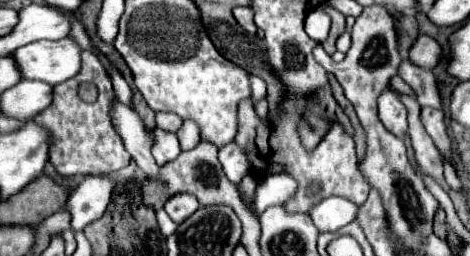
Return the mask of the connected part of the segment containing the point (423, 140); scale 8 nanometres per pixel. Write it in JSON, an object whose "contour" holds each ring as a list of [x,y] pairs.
{"contour":[[[398,93],[398,97],[408,109],[408,123],[410,123],[408,135],[412,139],[414,155],[416,155],[416,161],[418,161],[420,169],[434,179],[442,179],[442,159],[440,159],[440,153],[438,153],[436,145],[432,143],[430,135],[426,133],[424,125],[420,123],[420,105],[418,105],[418,101],[414,97],[402,95],[402,93]]]}

